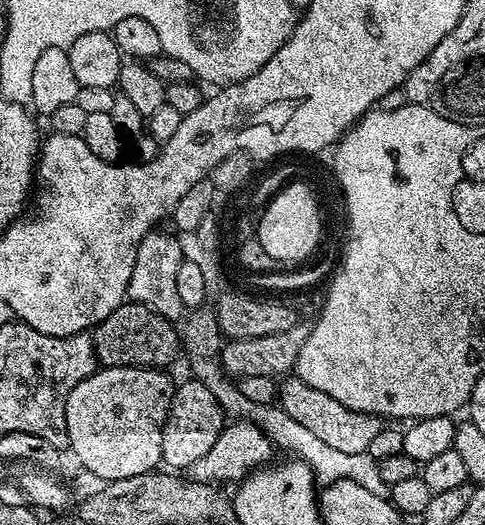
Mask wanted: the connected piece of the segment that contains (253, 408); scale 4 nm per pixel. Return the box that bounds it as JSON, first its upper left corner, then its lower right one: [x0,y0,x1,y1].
[182,307,390,497]

